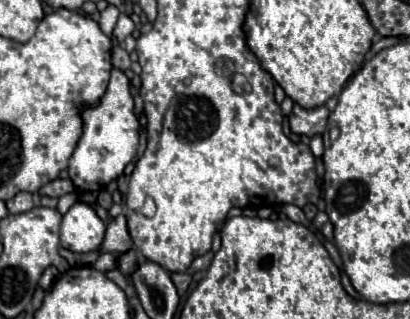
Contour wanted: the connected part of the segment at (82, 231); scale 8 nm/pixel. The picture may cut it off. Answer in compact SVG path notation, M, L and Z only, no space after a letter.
M76 202L62 218L60 244L72 252L96 250L106 234L106 224L98 218L92 206Z

